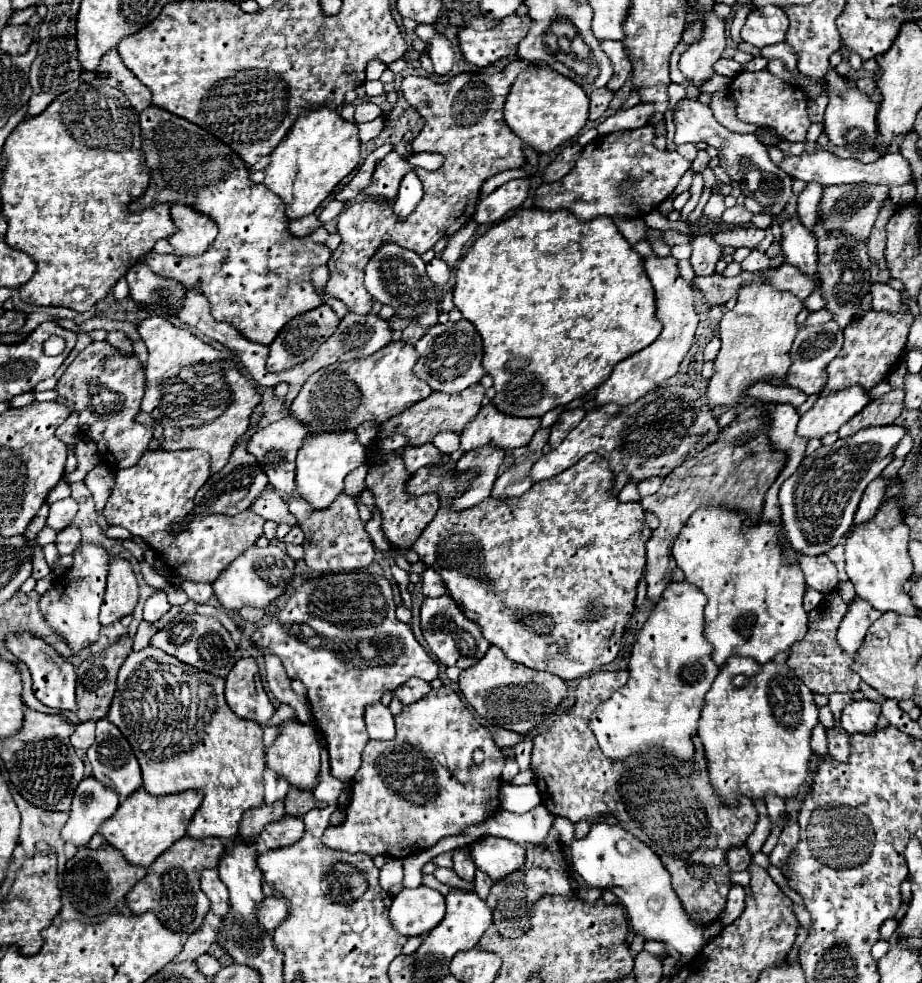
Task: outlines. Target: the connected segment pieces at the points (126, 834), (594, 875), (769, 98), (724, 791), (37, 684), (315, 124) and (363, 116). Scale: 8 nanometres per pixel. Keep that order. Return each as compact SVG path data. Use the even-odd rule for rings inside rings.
M140 788L138 792L122 800L122 806L118 806L114 818L108 818L102 824L100 834L110 846L120 850L130 864L148 868L166 848L170 848L186 834L186 826L198 810L200 802L202 794L198 790L186 790L170 796L152 796L144 788Z
M558 816L552 822L552 830L556 830L560 834L564 858L582 876L582 880L590 888L610 890L618 898L618 902L626 908L628 926L630 926L634 936L642 936L642 940L658 940L658 942L672 946L681 955L682 962L680 963L682 965L688 964L692 958L696 958L700 954L702 944L704 944L702 928L698 924L694 924L688 918L688 914L682 910L682 904L678 902L678 896L672 890L670 874L664 870L660 858L644 842L638 842L638 838L634 838L632 834L622 830L620 826L608 826L608 824L594 824L584 838L576 838L574 836L574 824L570 820L558 818Z
M744 70L732 80L730 94L736 102L736 114L742 122L770 128L788 142L806 142L810 118L808 118L808 96L804 94L802 88L782 82L768 70L760 70L760 72Z
M732 656L716 676L712 688L706 694L706 704L702 708L700 724L698 724L698 738L702 740L706 752L706 764L712 788L722 804L728 808L738 806L738 800L750 798L764 800L768 794L776 794L782 800L794 798L804 782L810 778L810 734L818 724L818 706L814 704L814 694L802 684L802 680L786 666L768 662L764 666L756 664L750 658ZM736 674L746 674L748 684L744 688L734 688L730 680Z
M20 632L20 634L12 634L6 638L6 646L8 650L22 660L32 676L32 686L34 686L34 696L44 702L50 708L56 710L74 710L76 708L76 698L74 698L74 688L76 688L76 672L74 666L64 660L60 654L56 654L46 642L42 642L40 638Z
M328 108L312 110L298 118L282 144L278 144L270 154L264 186L282 198L286 216L290 220L304 218L326 200L336 184L346 178L358 166L358 162L360 142L356 124L342 120L338 112Z
M362 102L362 104L356 106L356 114L354 114L356 122L370 122L378 116L382 116L382 110L372 102Z

